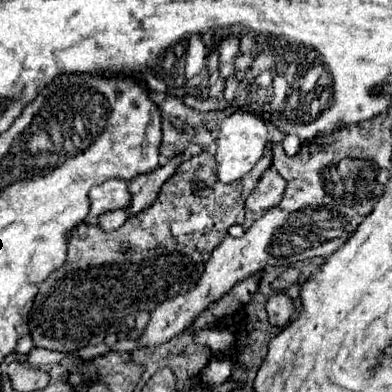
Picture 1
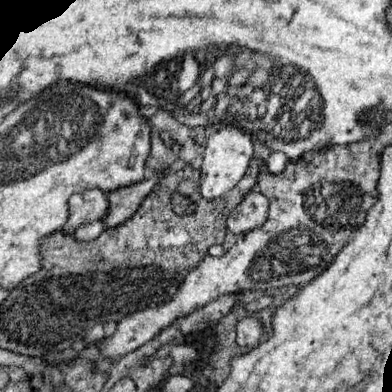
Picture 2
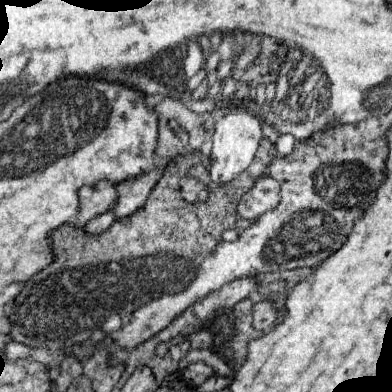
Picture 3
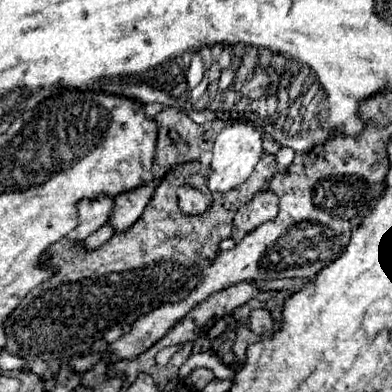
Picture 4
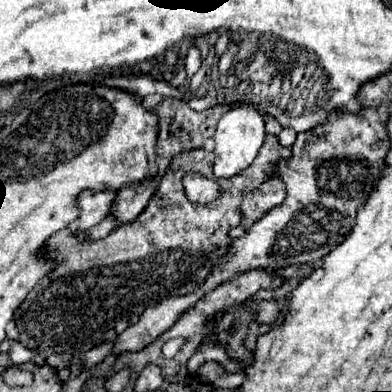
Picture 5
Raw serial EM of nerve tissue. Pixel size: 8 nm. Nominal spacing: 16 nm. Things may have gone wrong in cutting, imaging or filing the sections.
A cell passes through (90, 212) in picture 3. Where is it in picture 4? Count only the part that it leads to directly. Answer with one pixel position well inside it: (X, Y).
(92, 215)

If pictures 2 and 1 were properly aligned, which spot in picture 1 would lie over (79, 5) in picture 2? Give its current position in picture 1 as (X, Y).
(74, 0)

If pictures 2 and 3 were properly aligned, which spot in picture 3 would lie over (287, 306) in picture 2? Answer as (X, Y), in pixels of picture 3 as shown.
(302, 288)

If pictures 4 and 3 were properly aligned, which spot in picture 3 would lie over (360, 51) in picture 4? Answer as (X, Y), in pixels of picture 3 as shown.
(368, 44)

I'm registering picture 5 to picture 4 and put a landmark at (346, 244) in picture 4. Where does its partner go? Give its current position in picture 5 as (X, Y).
(353, 226)

